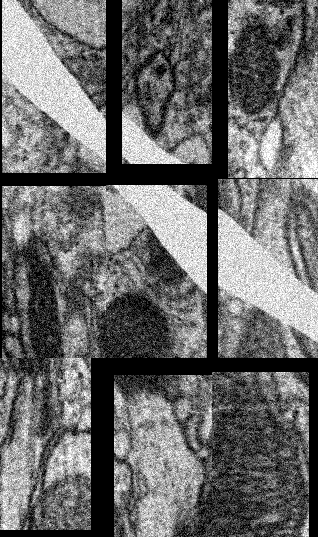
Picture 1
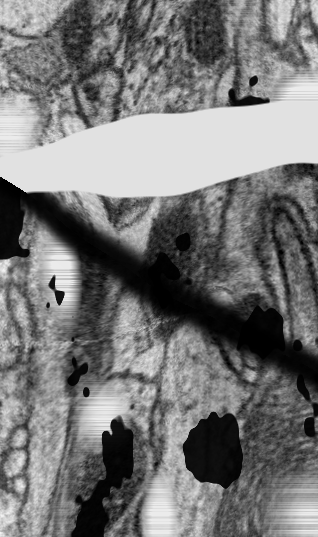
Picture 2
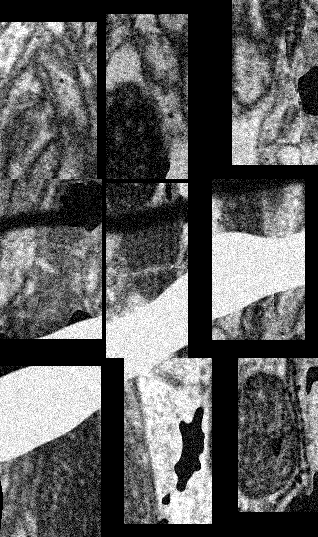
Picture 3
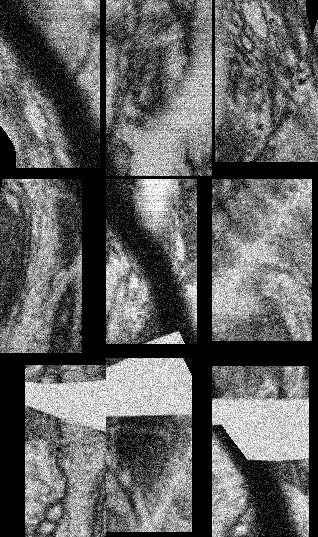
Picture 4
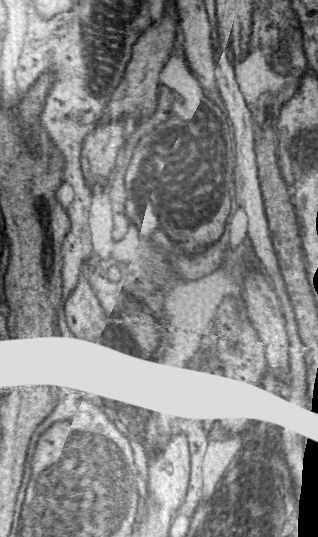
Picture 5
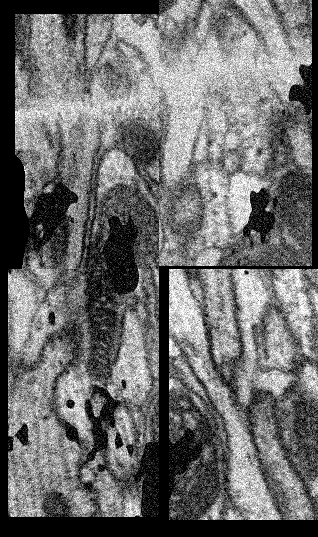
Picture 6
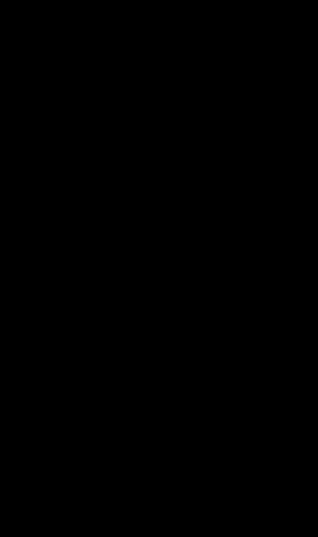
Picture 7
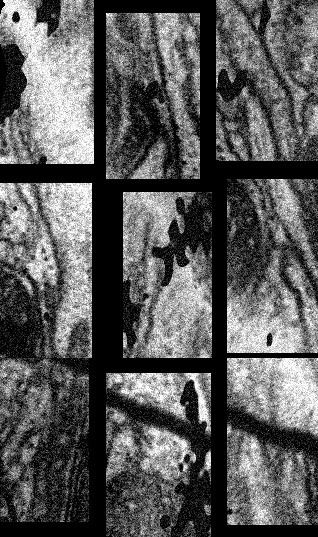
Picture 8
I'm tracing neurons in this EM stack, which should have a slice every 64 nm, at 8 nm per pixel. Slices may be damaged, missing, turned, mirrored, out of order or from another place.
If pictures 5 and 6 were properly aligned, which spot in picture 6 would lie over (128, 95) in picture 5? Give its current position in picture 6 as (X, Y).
(125, 367)

